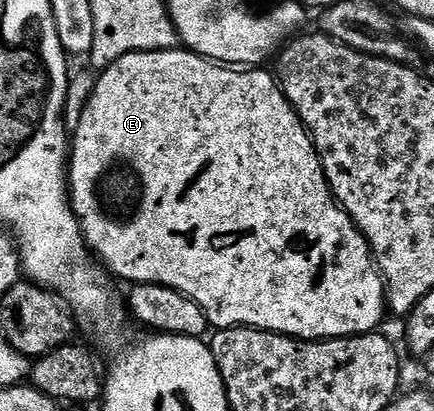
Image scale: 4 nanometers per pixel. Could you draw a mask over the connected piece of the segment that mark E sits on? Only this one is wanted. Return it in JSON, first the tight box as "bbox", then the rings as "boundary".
{"bbox":[66,49,386,339],"boundary":[[[177,49],[174,51],[135,51],[118,61],[114,61],[108,67],[99,72],[96,87],[89,98],[81,115],[78,127],[70,139],[70,162],[66,168],[68,173],[68,190],[72,201],[72,212],[76,214],[76,220],[80,223],[80,228],[84,234],[84,241],[88,245],[88,250],[93,256],[117,280],[129,279],[129,284],[137,283],[157,283],[163,287],[173,287],[176,291],[181,291],[186,297],[190,297],[206,313],[209,324],[213,328],[223,329],[226,327],[257,327],[260,331],[275,331],[278,335],[291,335],[294,339],[348,339],[352,335],[371,335],[377,330],[376,327],[386,316],[386,300],[384,298],[384,278],[380,275],[380,270],[376,267],[376,261],[372,258],[372,251],[368,248],[366,237],[356,227],[356,223],[346,214],[344,208],[336,202],[332,195],[330,185],[324,176],[324,166],[320,163],[320,158],[316,156],[316,146],[312,144],[312,137],[307,127],[300,122],[296,116],[295,109],[290,105],[290,101],[280,89],[280,84],[274,78],[271,70],[268,69],[233,69],[228,65],[221,65],[211,59],[196,54],[187,49]]]}

